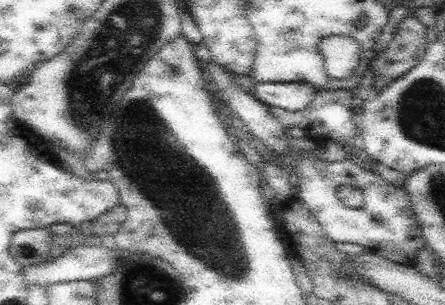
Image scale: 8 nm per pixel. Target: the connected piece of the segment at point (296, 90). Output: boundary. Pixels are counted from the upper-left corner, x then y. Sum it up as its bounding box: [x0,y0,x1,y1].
[251,83,317,111]

